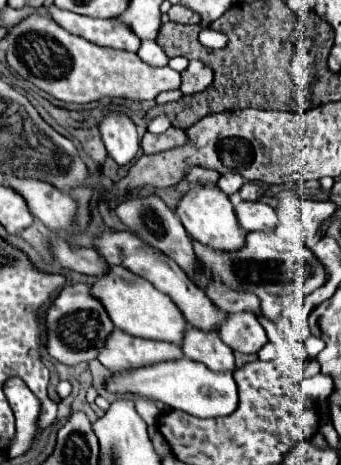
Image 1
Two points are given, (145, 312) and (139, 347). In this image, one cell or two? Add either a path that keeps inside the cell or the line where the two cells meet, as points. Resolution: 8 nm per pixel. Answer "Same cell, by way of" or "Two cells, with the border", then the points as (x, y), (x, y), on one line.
Two cells, with the border (115, 329), (120, 329), (122, 332), (132, 336), (171, 342), (176, 344), (176, 346), (181, 346)

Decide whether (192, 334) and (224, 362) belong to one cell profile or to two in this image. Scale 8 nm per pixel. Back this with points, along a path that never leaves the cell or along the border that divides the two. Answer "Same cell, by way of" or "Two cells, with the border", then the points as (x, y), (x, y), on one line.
Same cell, by way of (216, 357), (225, 360)

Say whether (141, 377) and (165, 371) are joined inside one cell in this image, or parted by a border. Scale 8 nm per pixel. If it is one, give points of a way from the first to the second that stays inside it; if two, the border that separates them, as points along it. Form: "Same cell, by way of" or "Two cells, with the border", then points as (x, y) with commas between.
Same cell, by way of (153, 374)

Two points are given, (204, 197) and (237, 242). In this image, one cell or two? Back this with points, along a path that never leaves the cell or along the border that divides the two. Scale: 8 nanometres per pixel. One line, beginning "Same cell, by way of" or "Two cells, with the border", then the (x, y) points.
Same cell, by way of (217, 220)

